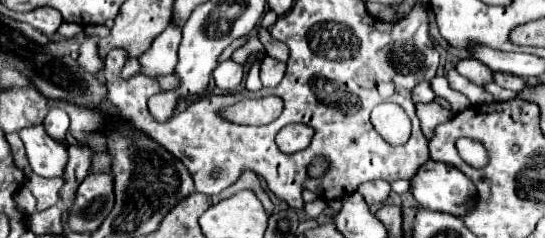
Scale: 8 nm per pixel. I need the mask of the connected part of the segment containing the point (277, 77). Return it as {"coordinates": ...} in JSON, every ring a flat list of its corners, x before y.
{"coordinates":[[265,56,261,62,261,82,263,86,277,86,285,74,285,62]]}

